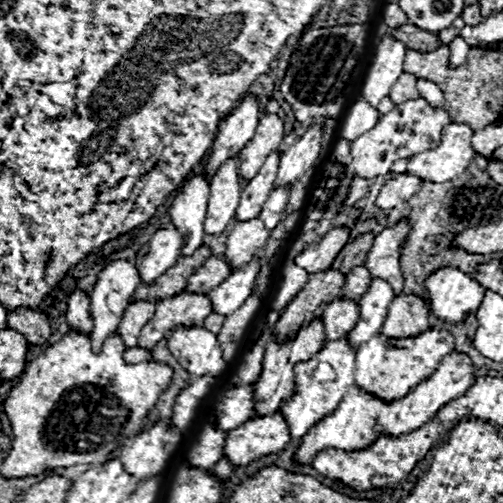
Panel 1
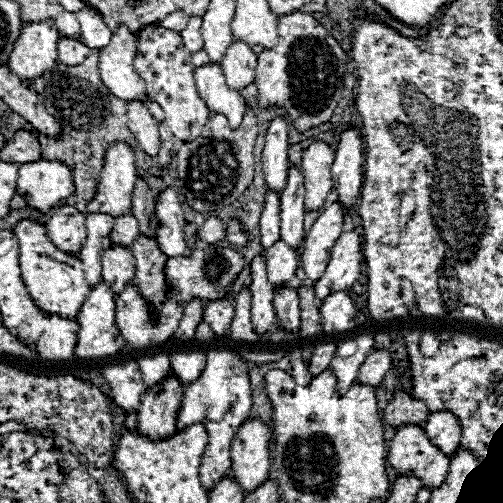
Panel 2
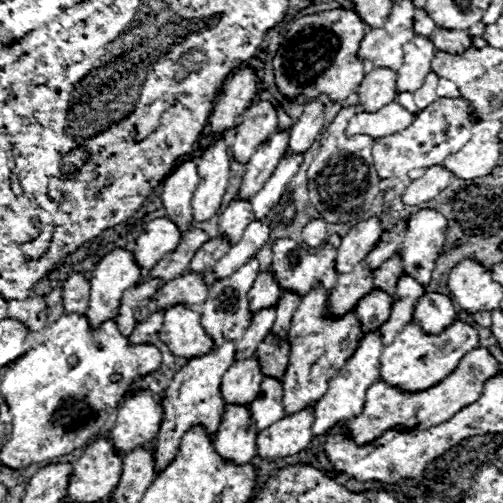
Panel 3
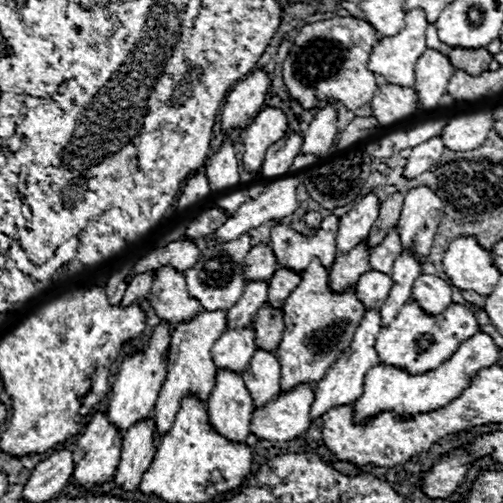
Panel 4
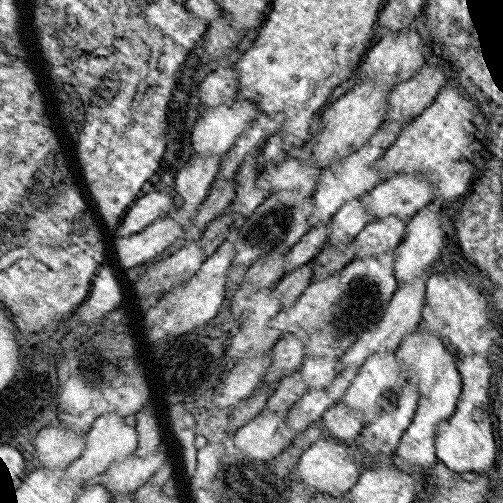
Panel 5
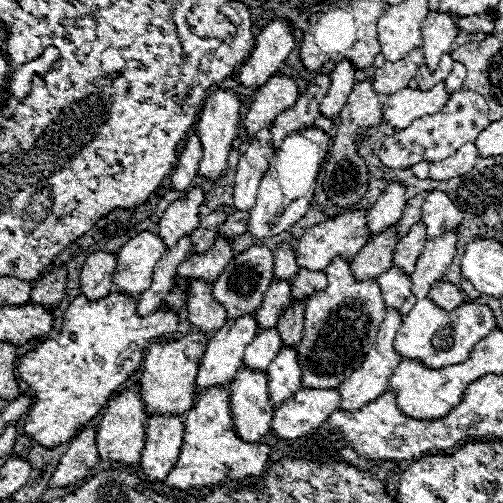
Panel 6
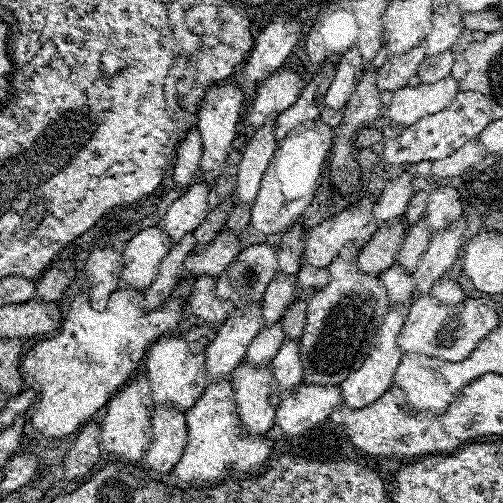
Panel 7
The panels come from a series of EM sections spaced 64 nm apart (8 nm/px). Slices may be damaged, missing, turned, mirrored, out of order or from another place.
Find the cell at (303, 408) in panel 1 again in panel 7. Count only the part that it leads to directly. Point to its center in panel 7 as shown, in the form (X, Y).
(368, 386)

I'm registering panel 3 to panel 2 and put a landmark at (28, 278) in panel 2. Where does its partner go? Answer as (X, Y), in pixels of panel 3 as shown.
(434, 379)

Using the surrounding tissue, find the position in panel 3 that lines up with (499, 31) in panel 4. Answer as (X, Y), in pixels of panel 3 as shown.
(488, 10)

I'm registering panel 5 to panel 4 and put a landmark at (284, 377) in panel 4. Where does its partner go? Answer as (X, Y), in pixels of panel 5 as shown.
(388, 251)

